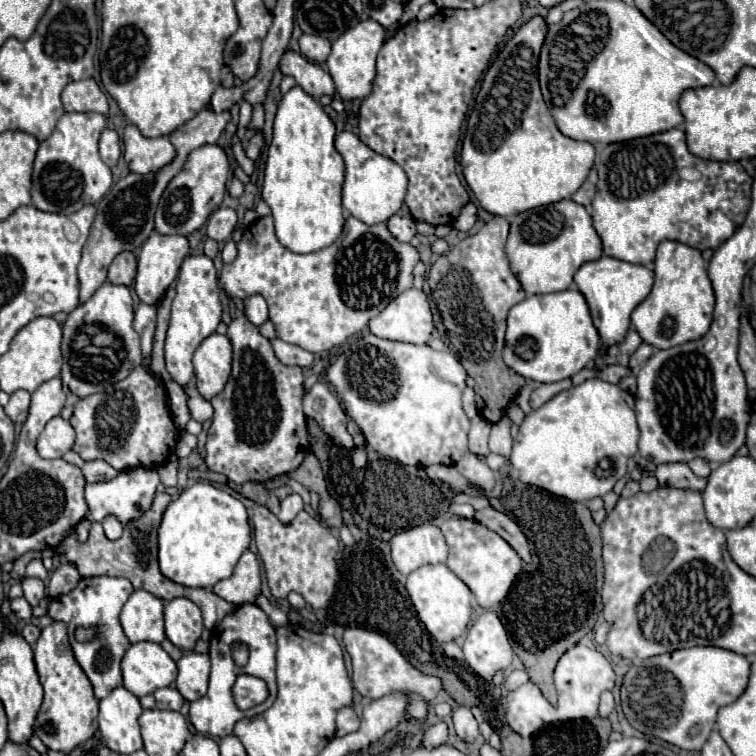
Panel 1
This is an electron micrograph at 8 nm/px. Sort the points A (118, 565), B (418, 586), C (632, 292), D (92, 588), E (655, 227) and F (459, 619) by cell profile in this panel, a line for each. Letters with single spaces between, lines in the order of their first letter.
A
B F
C
D
E

